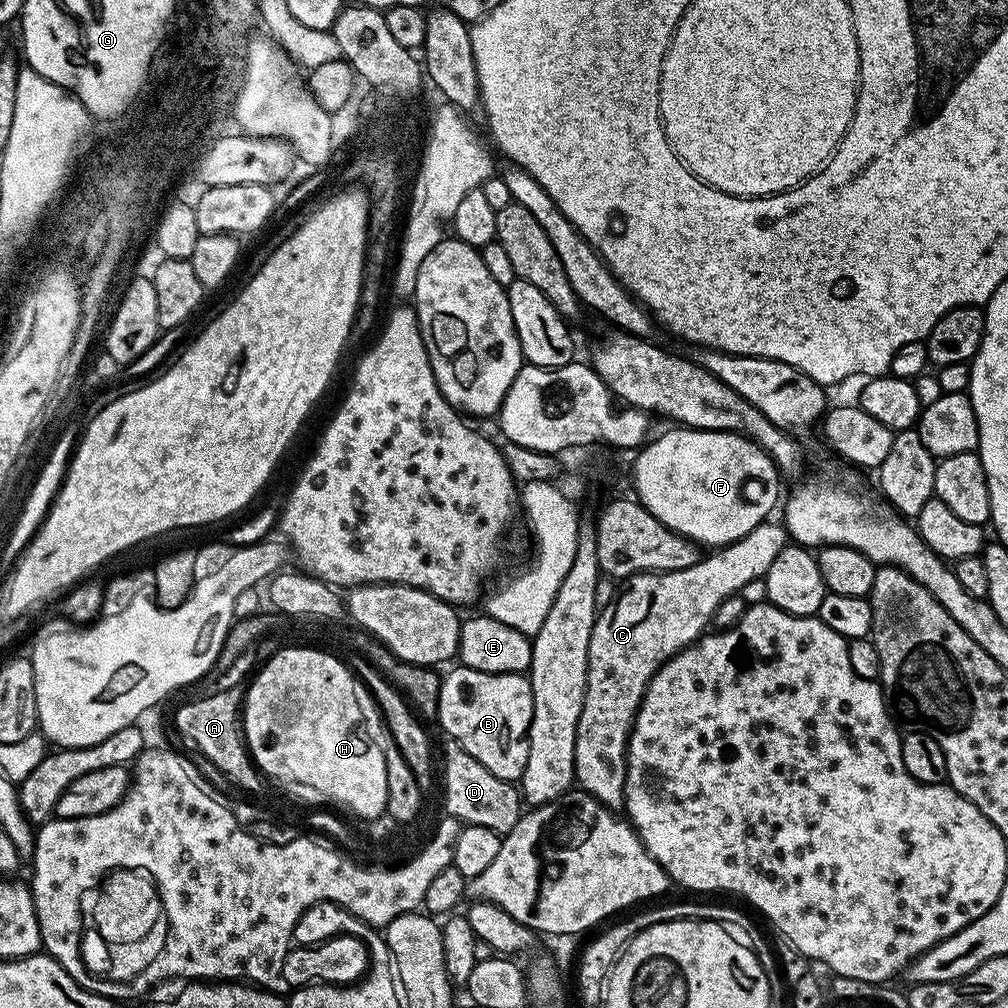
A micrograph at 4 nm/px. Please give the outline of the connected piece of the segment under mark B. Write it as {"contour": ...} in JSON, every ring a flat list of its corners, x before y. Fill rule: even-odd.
{"contour":[[456,666,440,682,438,724,490,773,516,782,523,777,528,757,528,731,532,721,532,683,527,675,490,674],[516,700,516,701,512,701],[524,700,524,704,522,701]]}

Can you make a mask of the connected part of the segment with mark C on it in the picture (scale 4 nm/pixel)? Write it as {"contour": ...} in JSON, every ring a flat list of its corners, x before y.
{"contour":[[765,522,733,544,717,548,694,566,673,572,640,572,623,581,624,589,596,613,594,630,590,634,590,654,586,674,586,698,576,727,574,742,575,783,590,796,613,810,624,808,624,787,628,781,628,739,636,724,636,715,654,674,669,658,695,644,712,624,712,616,726,598,743,593,747,584,759,581,770,570,770,562,789,543,783,523]]}

